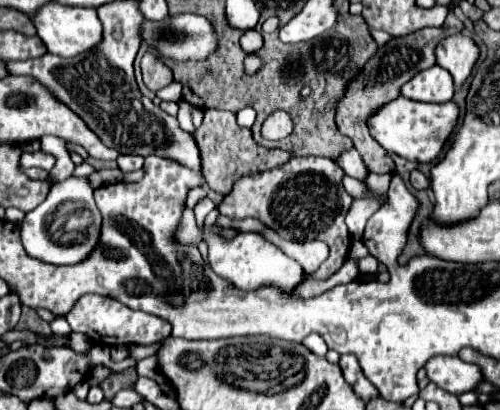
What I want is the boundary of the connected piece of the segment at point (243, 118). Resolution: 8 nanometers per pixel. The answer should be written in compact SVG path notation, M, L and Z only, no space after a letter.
M245 107L245 109L241 109L241 111L237 113L237 123L239 123L241 127L251 129L253 123L255 123L255 109L253 109L253 107Z

